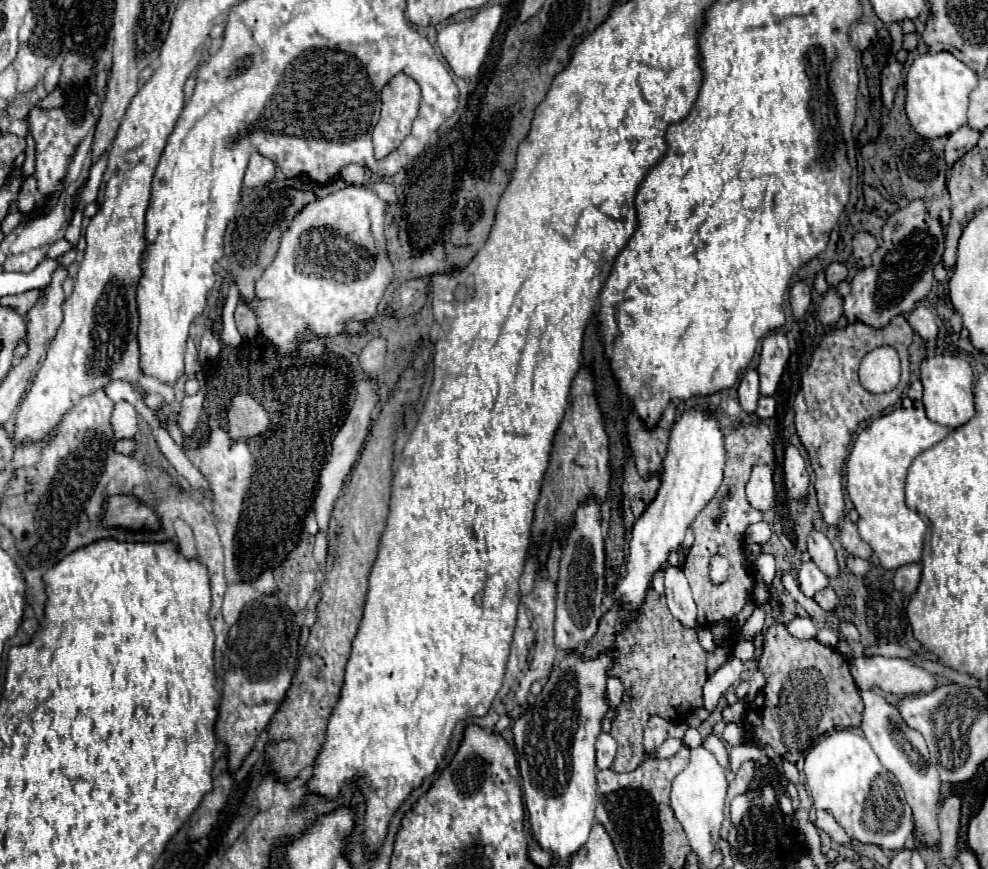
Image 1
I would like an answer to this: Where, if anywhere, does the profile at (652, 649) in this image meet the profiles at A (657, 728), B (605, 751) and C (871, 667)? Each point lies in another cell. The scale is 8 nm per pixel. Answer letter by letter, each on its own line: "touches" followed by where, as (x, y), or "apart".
A: touches (644, 727)
B: touches (617, 748)
C: apart

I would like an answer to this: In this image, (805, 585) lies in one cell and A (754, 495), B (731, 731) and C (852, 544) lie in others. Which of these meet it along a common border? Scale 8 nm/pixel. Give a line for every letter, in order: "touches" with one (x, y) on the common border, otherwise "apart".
A: apart
B: apart
C: apart

